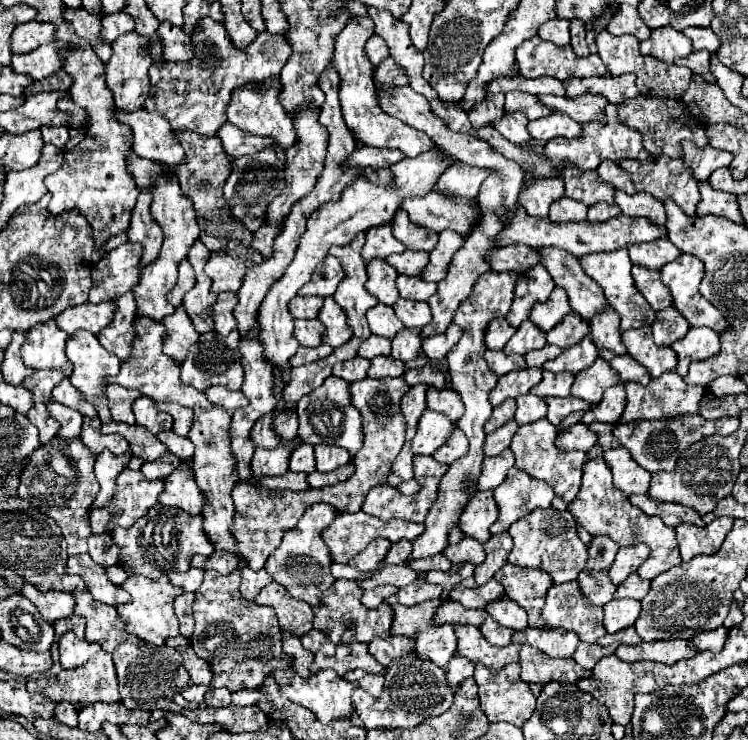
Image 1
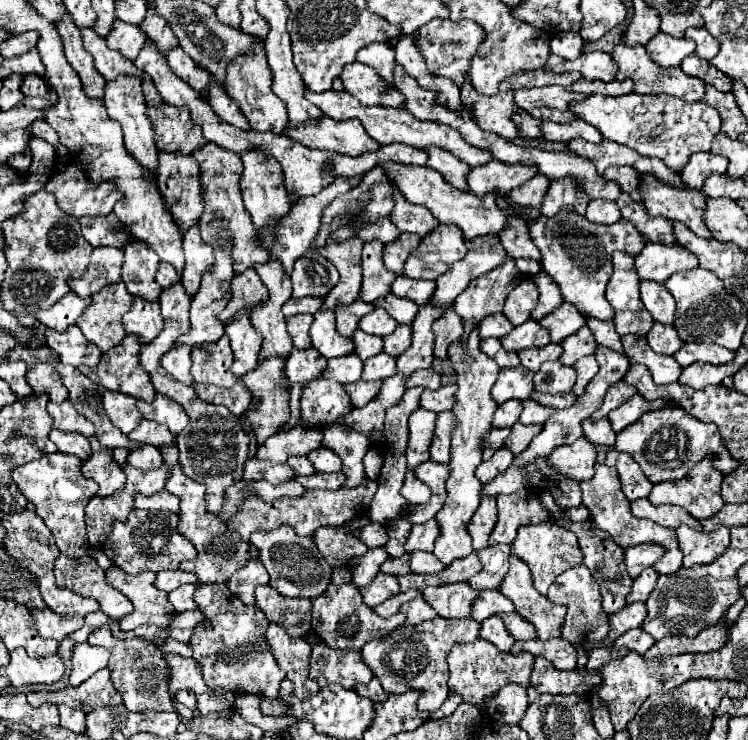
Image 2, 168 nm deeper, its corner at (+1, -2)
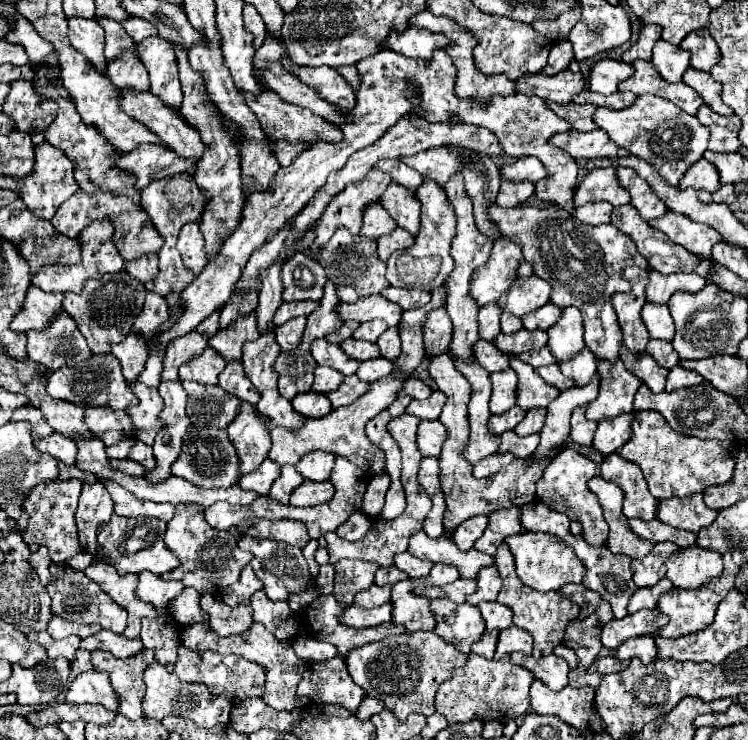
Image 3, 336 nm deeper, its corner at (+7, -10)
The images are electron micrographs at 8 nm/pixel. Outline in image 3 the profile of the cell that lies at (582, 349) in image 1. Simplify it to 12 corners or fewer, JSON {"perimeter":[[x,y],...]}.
{"perimeter":[[563,311],[561,323],[547,331],[557,363],[585,347],[581,313]]}

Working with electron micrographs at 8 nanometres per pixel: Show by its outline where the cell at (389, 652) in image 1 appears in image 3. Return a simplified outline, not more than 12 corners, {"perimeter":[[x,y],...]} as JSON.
{"perimeter":[[435,631],[385,637],[345,657],[397,719],[433,715],[467,655]]}

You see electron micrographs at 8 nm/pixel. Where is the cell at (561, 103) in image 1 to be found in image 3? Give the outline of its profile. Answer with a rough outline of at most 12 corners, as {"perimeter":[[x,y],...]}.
{"perimeter":[[657,95],[593,121],[669,185],[703,157],[709,127]]}

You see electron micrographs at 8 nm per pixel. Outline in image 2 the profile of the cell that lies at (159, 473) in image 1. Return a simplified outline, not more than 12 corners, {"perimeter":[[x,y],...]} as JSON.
{"perimeter":[[143,445],[129,451],[127,465],[143,471],[161,467],[157,447]]}

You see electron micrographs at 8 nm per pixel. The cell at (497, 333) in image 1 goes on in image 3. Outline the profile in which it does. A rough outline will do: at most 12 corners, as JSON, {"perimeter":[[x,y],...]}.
{"perimeter":[[499,305],[479,311],[479,337],[493,341],[499,329]]}

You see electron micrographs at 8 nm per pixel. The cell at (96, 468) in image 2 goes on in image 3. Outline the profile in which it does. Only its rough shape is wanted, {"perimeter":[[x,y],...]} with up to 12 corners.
{"perimeter":[[101,481],[83,483],[75,515],[83,553],[95,555],[97,527],[113,515]]}

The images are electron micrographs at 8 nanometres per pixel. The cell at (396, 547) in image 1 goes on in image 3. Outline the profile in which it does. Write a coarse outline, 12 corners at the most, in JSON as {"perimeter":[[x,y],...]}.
{"perimeter":[[381,567],[375,573],[377,585],[395,585],[407,575],[393,567]]}

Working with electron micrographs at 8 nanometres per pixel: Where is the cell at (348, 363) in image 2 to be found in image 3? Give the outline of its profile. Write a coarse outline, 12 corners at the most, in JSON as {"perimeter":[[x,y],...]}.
{"perimeter":[[317,367],[313,391],[331,393],[345,375],[333,367]]}

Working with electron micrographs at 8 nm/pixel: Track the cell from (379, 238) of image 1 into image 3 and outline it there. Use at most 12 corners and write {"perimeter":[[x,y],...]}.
{"perimeter":[[381,203],[367,207],[361,237],[391,235],[397,223]]}

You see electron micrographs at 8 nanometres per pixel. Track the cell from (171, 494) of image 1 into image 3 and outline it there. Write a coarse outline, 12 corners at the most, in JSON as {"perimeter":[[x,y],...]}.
{"perimeter":[[103,481],[123,517],[171,521],[175,507],[135,497],[113,481]]}

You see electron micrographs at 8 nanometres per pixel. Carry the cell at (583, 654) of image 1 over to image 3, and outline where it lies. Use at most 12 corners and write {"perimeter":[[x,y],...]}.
{"perimeter":[[597,657],[589,671],[601,675],[623,671],[629,661],[615,657]]}

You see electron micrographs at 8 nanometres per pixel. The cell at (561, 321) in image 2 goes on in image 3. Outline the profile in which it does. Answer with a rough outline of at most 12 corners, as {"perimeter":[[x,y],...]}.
{"perimeter":[[547,303],[525,315],[523,327],[547,331],[561,319],[561,307]]}

